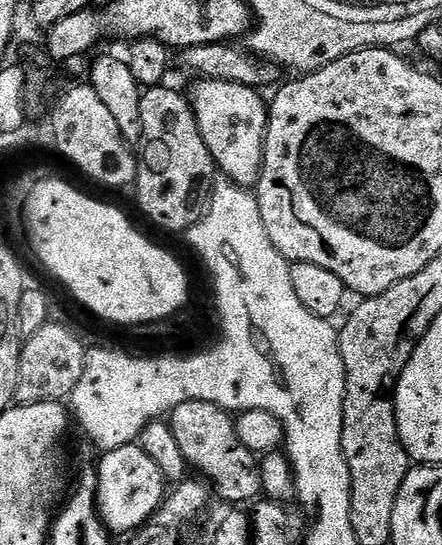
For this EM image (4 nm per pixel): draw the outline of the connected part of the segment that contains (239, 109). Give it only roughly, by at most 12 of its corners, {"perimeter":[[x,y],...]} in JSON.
{"perimeter":[[205,78],[190,93],[217,171],[255,188],[269,103]]}

